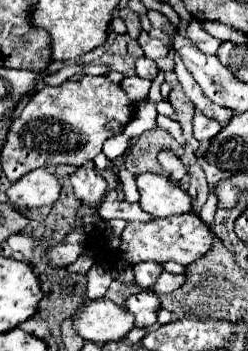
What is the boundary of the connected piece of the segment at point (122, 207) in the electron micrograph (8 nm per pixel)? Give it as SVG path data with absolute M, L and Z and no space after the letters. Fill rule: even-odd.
M107 198L107 202L103 204L103 206L99 206L99 214L103 216L103 219L123 219L127 220L135 220L135 222L141 222L141 220L145 220L145 222L149 222L153 216L149 216L149 214L145 214L143 210L141 210L141 206L135 202L135 204L131 204L131 202L127 202L127 200L111 200L111 198Z

